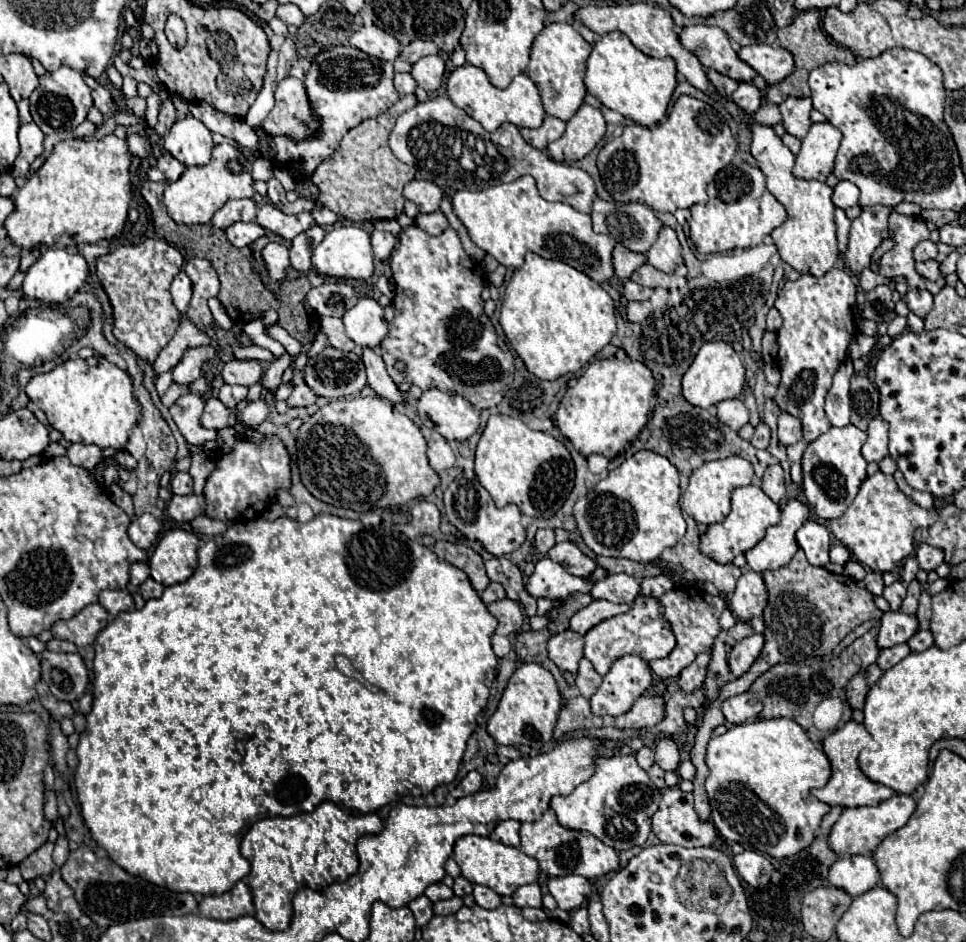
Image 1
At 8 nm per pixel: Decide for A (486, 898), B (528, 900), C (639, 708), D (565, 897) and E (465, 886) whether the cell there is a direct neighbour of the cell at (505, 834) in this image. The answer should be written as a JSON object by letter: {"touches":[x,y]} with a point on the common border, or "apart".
{"A":"apart","B":"apart","C":"apart","D":"apart","E":"apart"}

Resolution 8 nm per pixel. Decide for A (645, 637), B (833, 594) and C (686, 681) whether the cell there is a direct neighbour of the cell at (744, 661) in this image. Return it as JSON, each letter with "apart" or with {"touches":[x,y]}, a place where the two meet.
{"A":"apart","B":{"touches":[754,660]},"C":"apart"}

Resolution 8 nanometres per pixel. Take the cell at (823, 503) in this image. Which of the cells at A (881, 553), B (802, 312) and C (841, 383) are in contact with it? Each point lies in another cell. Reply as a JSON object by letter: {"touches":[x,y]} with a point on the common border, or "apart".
{"A":{"touches":[852,501]},"B":{"touches":[819,436]},"C":{"touches":[841,426]}}

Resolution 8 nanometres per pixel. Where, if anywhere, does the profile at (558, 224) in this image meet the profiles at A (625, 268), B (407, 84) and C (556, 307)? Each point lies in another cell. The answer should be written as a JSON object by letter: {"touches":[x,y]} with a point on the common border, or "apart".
{"A":{"touches":[611,261]},"B":"apart","C":{"touches":[562,262]}}

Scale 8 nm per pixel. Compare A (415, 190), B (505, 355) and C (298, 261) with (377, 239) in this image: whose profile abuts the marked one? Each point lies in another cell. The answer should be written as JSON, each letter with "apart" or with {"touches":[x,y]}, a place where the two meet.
{"A":"apart","B":{"touches":[394,247]},"C":"apart"}

